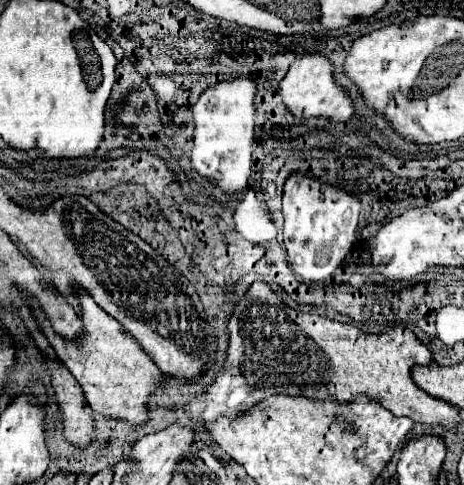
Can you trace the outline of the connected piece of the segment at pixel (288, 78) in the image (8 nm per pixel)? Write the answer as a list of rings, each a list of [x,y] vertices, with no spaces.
[[[306,56],[306,58],[296,60],[288,68],[284,80],[280,82],[278,92],[280,92],[282,102],[288,108],[288,112],[302,124],[308,122],[310,118],[324,118],[334,124],[344,124],[354,114],[348,94],[332,78],[330,60],[326,60],[322,56]]]

